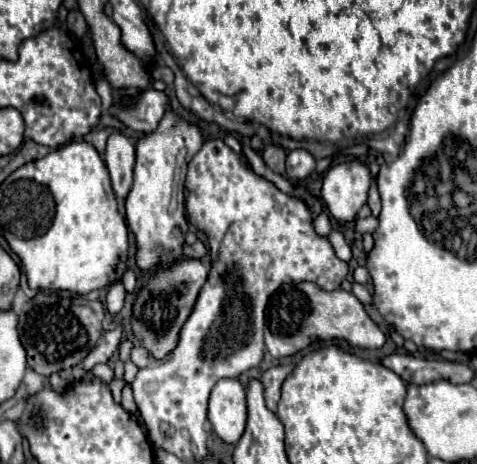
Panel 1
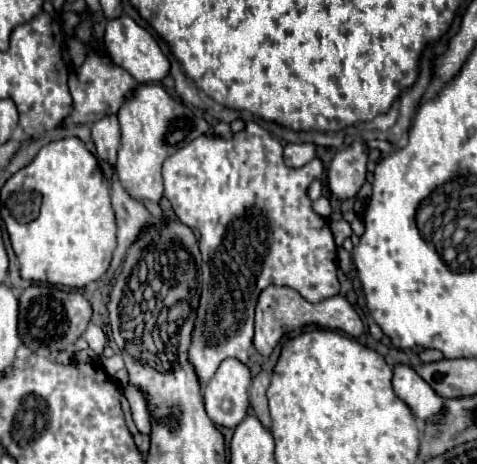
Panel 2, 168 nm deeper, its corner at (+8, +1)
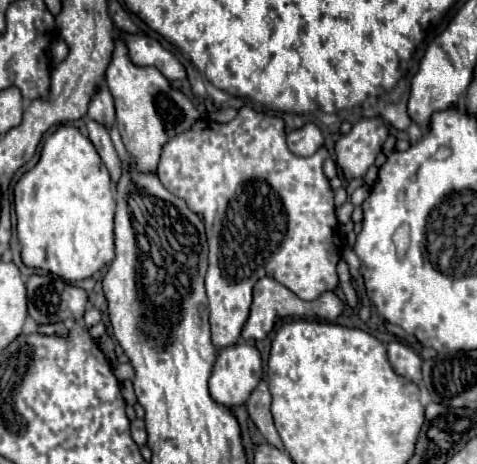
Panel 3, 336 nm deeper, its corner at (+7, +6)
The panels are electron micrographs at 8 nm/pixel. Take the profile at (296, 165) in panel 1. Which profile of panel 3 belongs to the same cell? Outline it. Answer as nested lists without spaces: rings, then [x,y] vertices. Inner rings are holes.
[[[307,123],[287,135],[287,145],[295,155],[309,157],[323,145],[323,133],[315,123]]]

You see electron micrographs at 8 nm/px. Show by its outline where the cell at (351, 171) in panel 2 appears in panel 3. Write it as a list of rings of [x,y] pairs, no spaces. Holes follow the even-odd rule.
[[[381,117],[357,121],[335,145],[337,165],[341,167],[343,175],[347,179],[363,177],[375,163],[375,157],[381,151],[387,135],[389,125]]]

